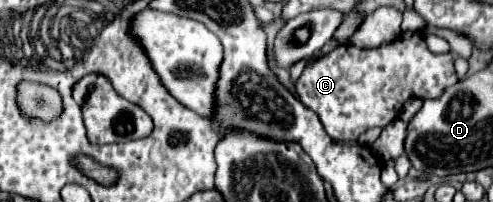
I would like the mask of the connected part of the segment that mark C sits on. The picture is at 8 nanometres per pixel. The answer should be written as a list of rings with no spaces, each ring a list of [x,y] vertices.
[[[403,31],[397,41],[377,49],[339,45],[333,53],[315,59],[299,77],[299,99],[319,115],[331,139],[357,141],[367,129],[395,121],[409,97],[435,99],[457,81],[451,53],[435,55],[427,49],[421,31]]]

